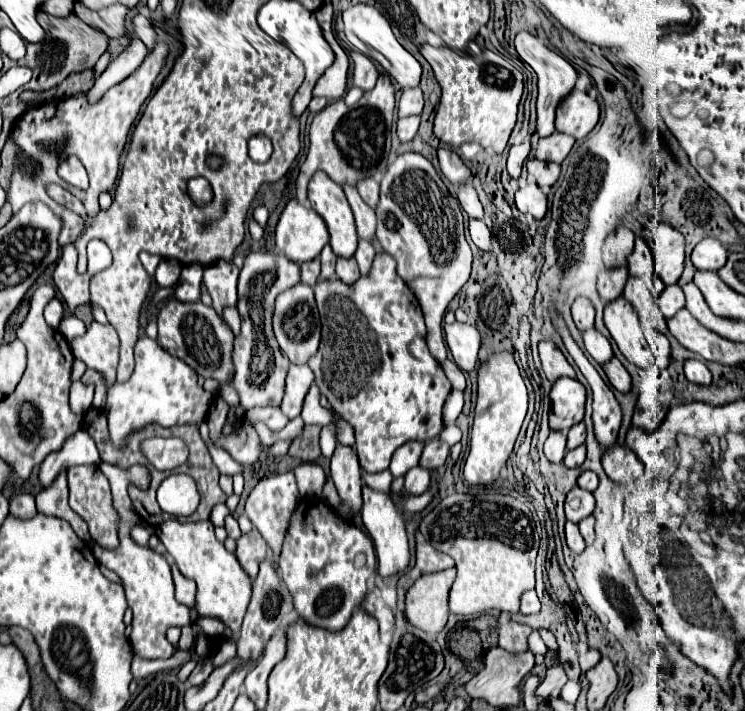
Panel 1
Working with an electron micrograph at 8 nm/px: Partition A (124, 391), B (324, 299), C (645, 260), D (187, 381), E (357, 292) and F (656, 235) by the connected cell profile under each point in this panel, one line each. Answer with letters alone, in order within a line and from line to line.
A D
B E
C
F

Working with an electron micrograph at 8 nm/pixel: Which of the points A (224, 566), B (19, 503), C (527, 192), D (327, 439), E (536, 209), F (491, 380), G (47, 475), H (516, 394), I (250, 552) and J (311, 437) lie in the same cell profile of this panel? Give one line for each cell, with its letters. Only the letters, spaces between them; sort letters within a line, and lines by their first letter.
A
B
C E
D
F H
G
I
J

